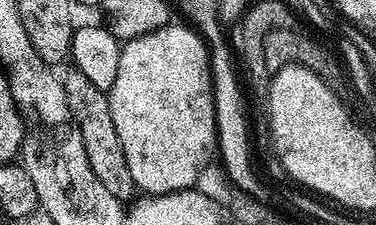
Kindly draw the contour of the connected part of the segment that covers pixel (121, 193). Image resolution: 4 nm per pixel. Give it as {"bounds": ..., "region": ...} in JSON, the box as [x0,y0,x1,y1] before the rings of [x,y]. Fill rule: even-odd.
{"bounds":[61,69,135,201],"region":[[[69,69],[69,72],[61,75],[61,84],[63,93],[67,93],[67,109],[71,109],[71,117],[75,117],[79,133],[83,133],[83,149],[87,149],[87,161],[91,161],[91,170],[94,171],[95,177],[99,177],[107,193],[122,201],[132,200],[135,188],[131,169],[127,169],[127,157],[123,157],[123,145],[119,145],[119,133],[115,133],[115,120],[111,117],[108,94],[91,85],[91,81],[87,81],[87,77],[83,77],[83,73],[75,69]]]}

